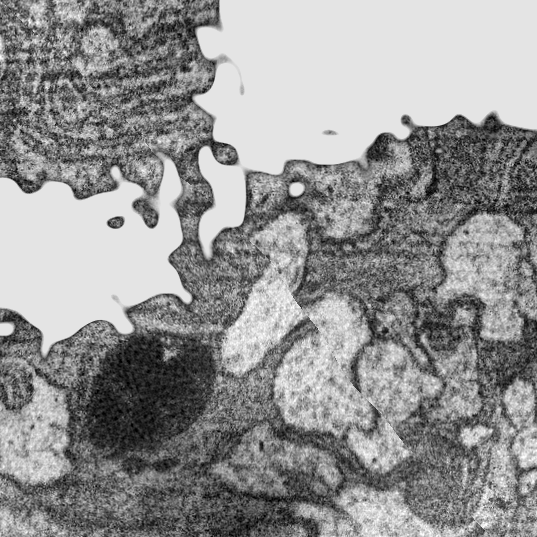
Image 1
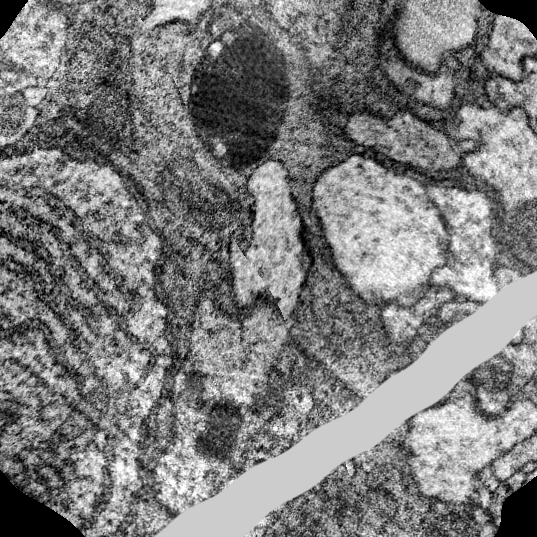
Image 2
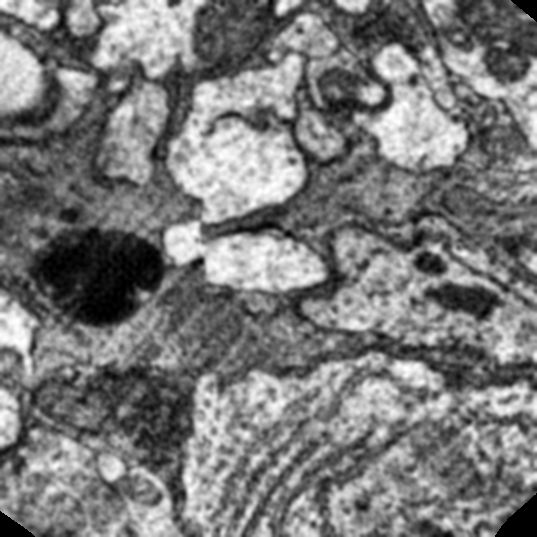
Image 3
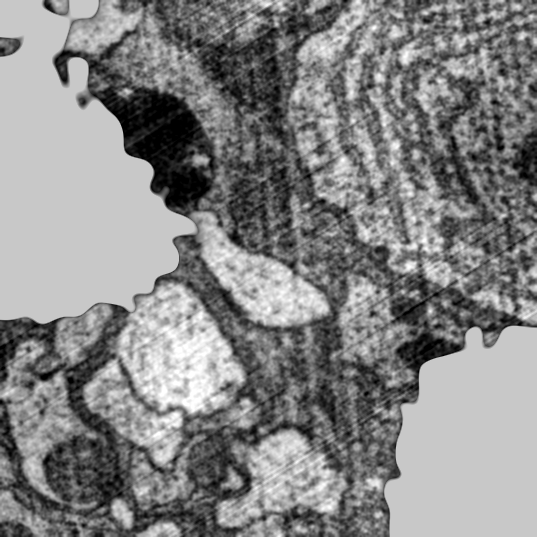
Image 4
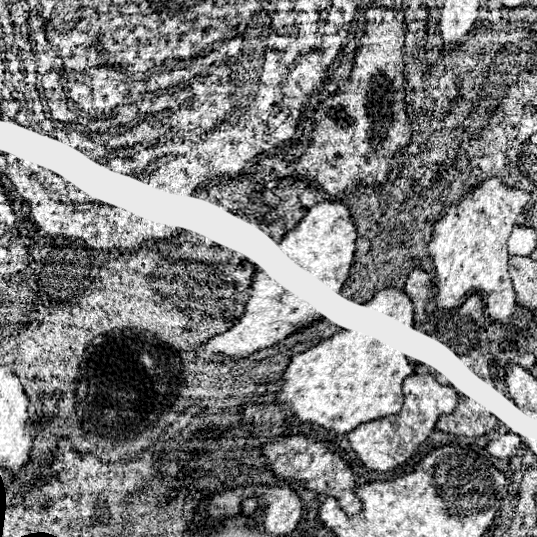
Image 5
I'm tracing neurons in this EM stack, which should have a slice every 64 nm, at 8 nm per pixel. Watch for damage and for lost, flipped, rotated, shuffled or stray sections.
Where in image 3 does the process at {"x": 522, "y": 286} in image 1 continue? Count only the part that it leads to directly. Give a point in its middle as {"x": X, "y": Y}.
{"x": 433, "y": 67}

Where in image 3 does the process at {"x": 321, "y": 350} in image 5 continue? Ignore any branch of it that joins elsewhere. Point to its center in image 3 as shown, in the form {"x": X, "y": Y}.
{"x": 238, "y": 168}

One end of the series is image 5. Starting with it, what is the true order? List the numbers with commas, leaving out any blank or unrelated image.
5, 4, 2, 3, 1

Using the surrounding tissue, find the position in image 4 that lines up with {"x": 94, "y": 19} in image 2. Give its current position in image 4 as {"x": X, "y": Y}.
{"x": 172, "y": 2}

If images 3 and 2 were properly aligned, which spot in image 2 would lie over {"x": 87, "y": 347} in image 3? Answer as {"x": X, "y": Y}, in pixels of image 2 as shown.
{"x": 151, "y": 56}

